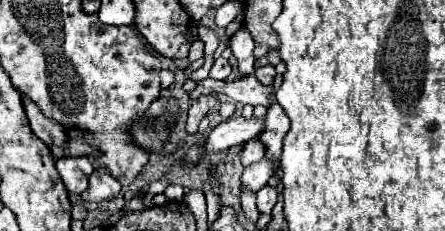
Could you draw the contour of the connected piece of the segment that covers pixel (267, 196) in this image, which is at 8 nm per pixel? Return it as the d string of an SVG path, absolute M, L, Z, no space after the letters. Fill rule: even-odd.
M264 186L258 194L258 210L262 214L270 214L274 204L276 204L276 198L278 198L278 190L276 188L270 188L270 186Z

